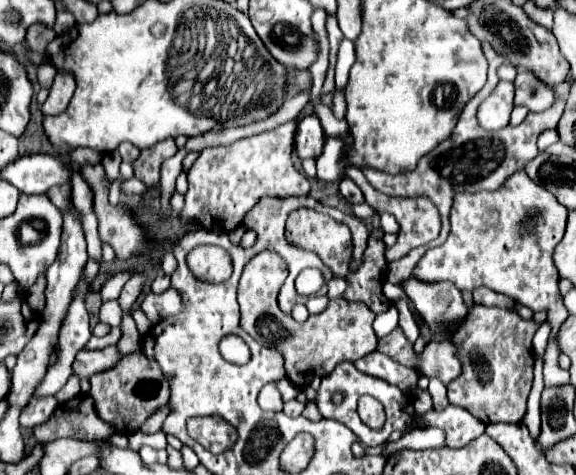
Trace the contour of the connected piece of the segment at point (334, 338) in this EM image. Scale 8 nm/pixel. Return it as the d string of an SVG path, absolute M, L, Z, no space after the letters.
M263 250L253 256L241 274L237 302L241 308L241 328L251 334L263 346L271 346L281 352L287 378L295 388L305 388L315 376L327 376L339 362L355 362L377 350L379 338L373 332L375 314L363 302L349 302L343 296L329 302L327 310L309 316L305 322L295 322L289 314L281 312L277 296L288 275L285 260L271 250Z

